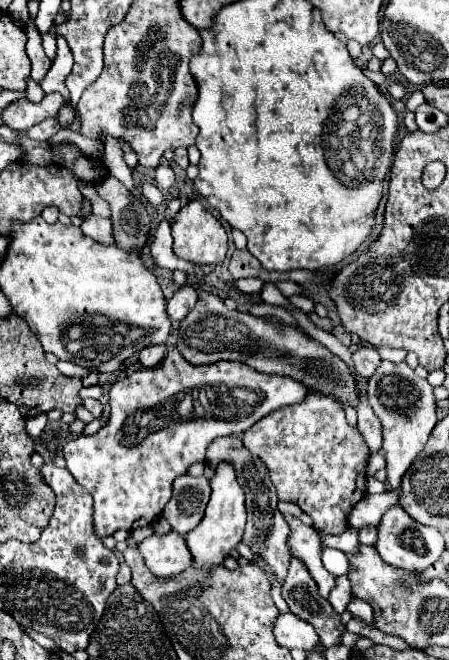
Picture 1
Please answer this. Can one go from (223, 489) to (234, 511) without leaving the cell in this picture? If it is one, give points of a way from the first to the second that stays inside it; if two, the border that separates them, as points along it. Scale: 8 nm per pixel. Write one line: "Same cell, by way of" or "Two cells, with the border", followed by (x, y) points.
Same cell, by way of (237, 502)

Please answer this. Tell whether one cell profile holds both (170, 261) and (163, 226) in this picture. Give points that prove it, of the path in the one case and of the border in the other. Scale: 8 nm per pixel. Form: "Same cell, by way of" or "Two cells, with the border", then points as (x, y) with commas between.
Same cell, by way of (158, 244)

